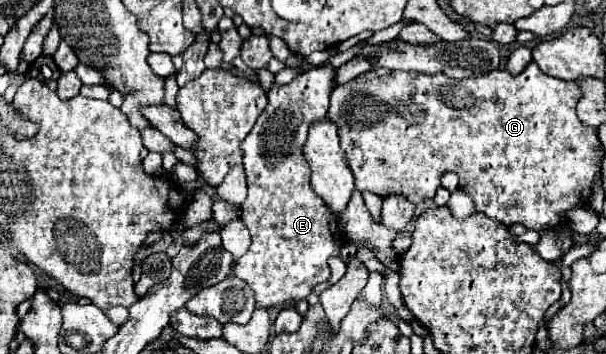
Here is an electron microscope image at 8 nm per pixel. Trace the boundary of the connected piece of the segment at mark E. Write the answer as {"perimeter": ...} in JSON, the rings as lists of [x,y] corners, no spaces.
{"perimeter":[[[311,68],[285,86],[273,84],[267,92],[267,108],[241,142],[249,186],[247,200],[241,206],[241,220],[249,228],[253,244],[249,252],[237,260],[233,272],[249,282],[255,292],[255,308],[293,306],[305,300],[311,286],[331,276],[329,258],[341,256],[343,236],[337,230],[337,218],[311,190],[311,170],[303,158],[309,126],[327,114],[329,94],[335,86],[333,76],[333,68]]]}

